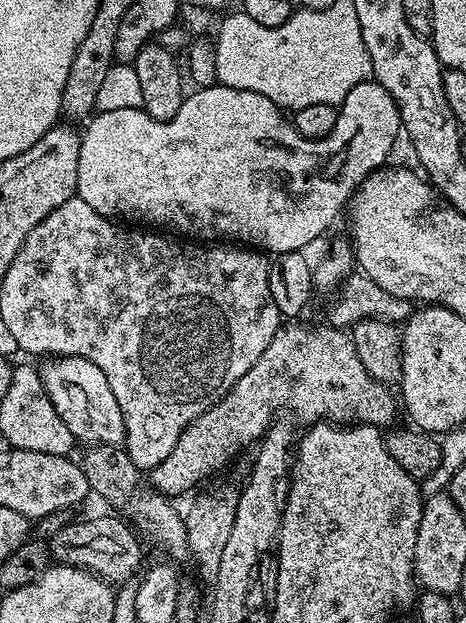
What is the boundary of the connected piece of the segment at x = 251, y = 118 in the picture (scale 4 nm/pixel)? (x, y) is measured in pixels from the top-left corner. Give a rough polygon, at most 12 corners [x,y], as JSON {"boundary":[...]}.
{"boundary":[[375,80],[303,138],[258,92],[193,89],[80,134],[113,220],[303,251],[391,159]]}

